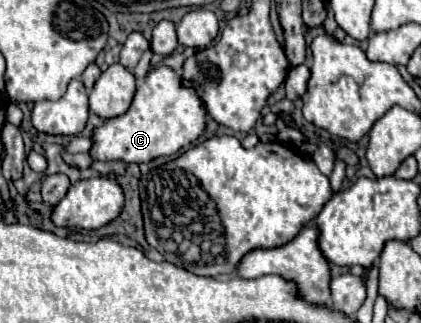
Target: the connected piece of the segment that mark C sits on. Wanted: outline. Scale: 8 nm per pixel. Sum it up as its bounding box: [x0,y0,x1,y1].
[88,67,206,163]

